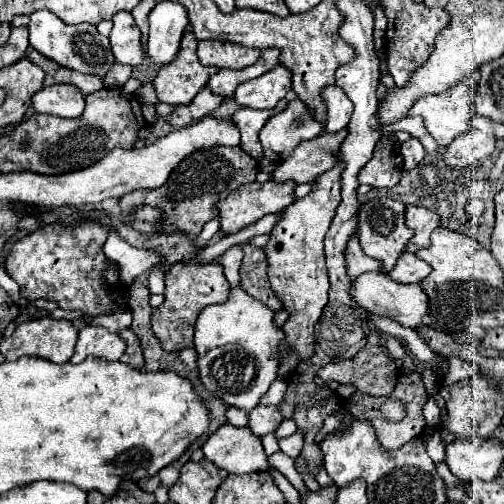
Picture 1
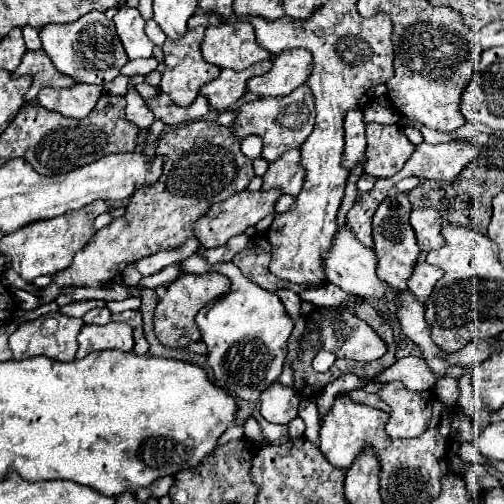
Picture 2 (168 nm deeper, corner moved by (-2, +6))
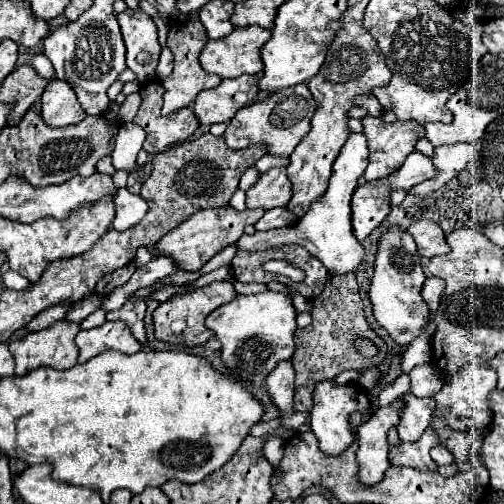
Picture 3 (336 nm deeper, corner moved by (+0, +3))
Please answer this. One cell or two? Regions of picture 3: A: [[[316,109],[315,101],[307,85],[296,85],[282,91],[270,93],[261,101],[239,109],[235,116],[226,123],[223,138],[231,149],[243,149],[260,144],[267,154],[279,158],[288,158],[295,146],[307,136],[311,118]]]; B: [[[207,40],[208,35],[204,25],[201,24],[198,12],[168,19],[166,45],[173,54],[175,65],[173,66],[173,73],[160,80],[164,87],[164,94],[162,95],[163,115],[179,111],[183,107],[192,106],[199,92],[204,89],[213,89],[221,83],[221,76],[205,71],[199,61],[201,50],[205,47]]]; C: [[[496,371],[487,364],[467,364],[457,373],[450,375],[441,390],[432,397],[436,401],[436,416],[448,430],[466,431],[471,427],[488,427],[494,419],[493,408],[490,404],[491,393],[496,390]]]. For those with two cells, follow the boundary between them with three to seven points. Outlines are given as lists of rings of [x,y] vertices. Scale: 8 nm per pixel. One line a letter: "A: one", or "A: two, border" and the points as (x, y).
A: one
B: one
C: one

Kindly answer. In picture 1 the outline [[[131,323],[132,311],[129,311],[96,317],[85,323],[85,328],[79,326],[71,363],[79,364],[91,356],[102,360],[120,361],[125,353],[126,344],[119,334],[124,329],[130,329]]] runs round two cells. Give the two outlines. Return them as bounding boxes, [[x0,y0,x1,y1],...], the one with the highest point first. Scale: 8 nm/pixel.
[[89,311,132,334],[70,323,126,364]]

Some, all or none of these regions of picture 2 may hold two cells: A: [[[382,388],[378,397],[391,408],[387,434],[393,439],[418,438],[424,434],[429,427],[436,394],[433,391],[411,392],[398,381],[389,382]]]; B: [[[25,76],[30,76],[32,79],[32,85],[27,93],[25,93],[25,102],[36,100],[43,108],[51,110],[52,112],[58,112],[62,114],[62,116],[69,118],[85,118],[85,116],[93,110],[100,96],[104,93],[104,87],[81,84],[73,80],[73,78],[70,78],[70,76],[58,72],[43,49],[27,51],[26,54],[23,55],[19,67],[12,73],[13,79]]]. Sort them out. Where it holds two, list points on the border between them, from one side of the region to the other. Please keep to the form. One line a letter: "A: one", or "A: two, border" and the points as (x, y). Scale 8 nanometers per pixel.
A: one
B: two, border (78, 83), (60, 88), (43, 87), (37, 93), (35, 99)

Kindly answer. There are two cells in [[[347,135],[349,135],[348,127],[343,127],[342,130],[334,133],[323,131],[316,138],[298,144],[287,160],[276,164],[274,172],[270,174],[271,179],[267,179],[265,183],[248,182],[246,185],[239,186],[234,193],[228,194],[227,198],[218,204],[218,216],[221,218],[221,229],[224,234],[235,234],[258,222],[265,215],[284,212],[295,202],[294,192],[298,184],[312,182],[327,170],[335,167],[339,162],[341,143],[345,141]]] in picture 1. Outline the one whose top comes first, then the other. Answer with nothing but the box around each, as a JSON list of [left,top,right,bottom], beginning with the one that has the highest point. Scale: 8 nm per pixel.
[[271,127,349,184],[218,179,298,235]]

